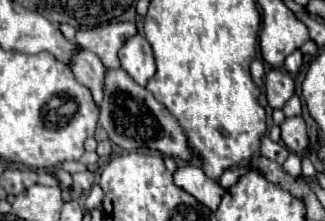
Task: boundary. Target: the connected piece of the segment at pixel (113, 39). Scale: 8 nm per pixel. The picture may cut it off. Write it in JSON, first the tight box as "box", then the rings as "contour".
{"box":[75,21,137,67],"contour":[[[121,21],[121,23],[99,25],[93,29],[79,29],[75,41],[83,49],[89,49],[95,55],[99,55],[99,59],[103,61],[105,67],[119,67],[117,53],[123,47],[123,43],[131,35],[135,35],[135,31],[137,31],[135,23]]]}

